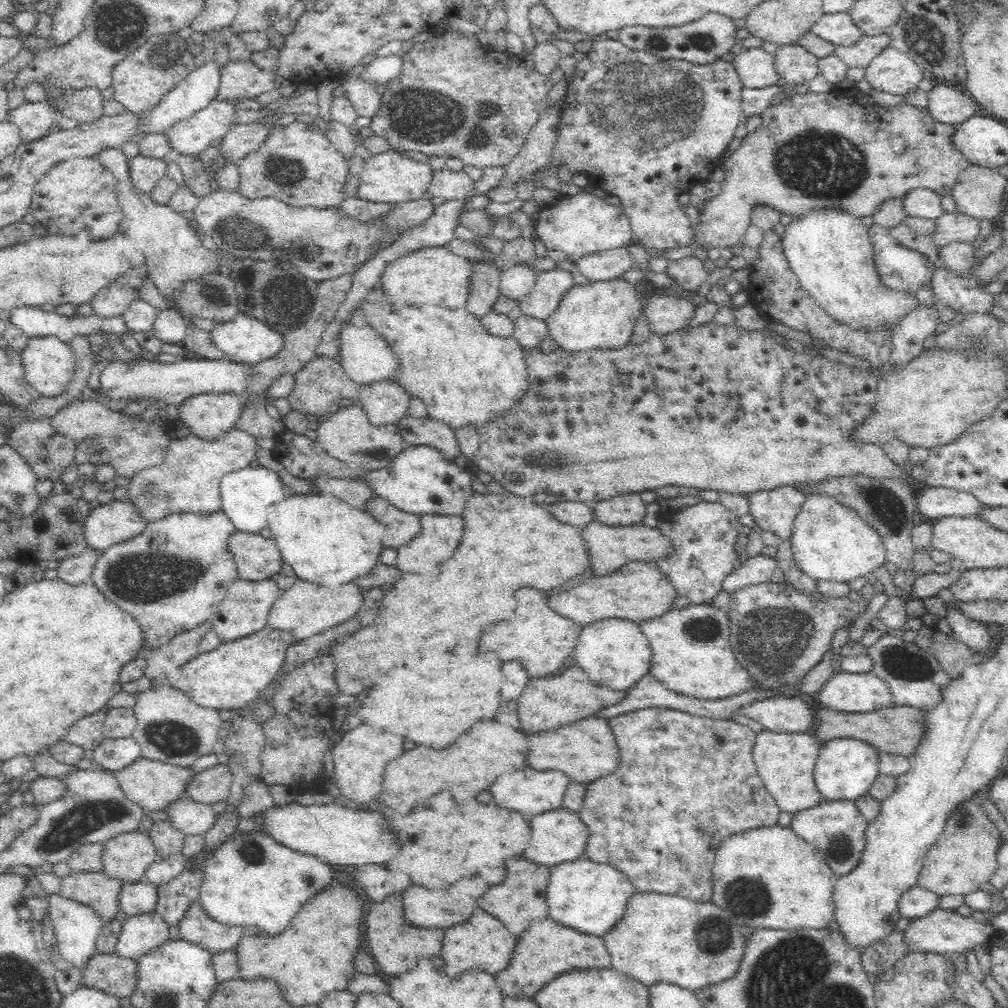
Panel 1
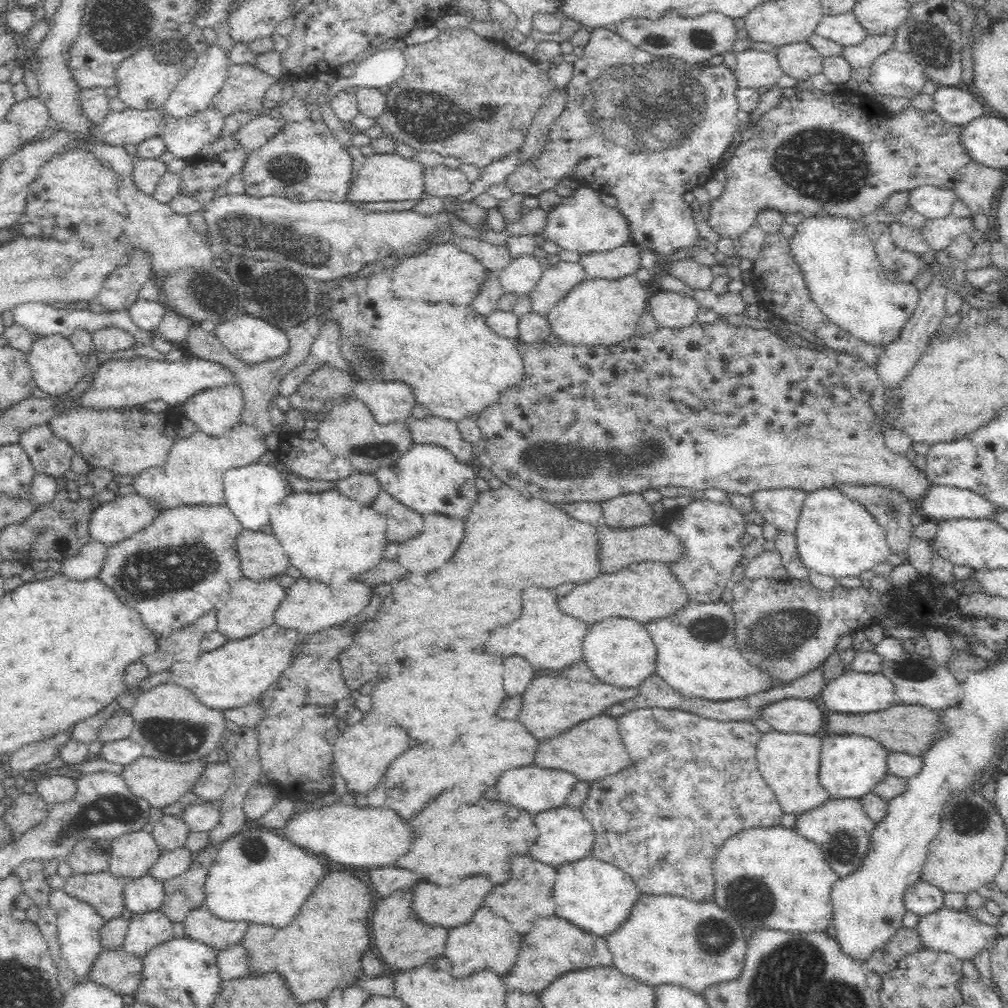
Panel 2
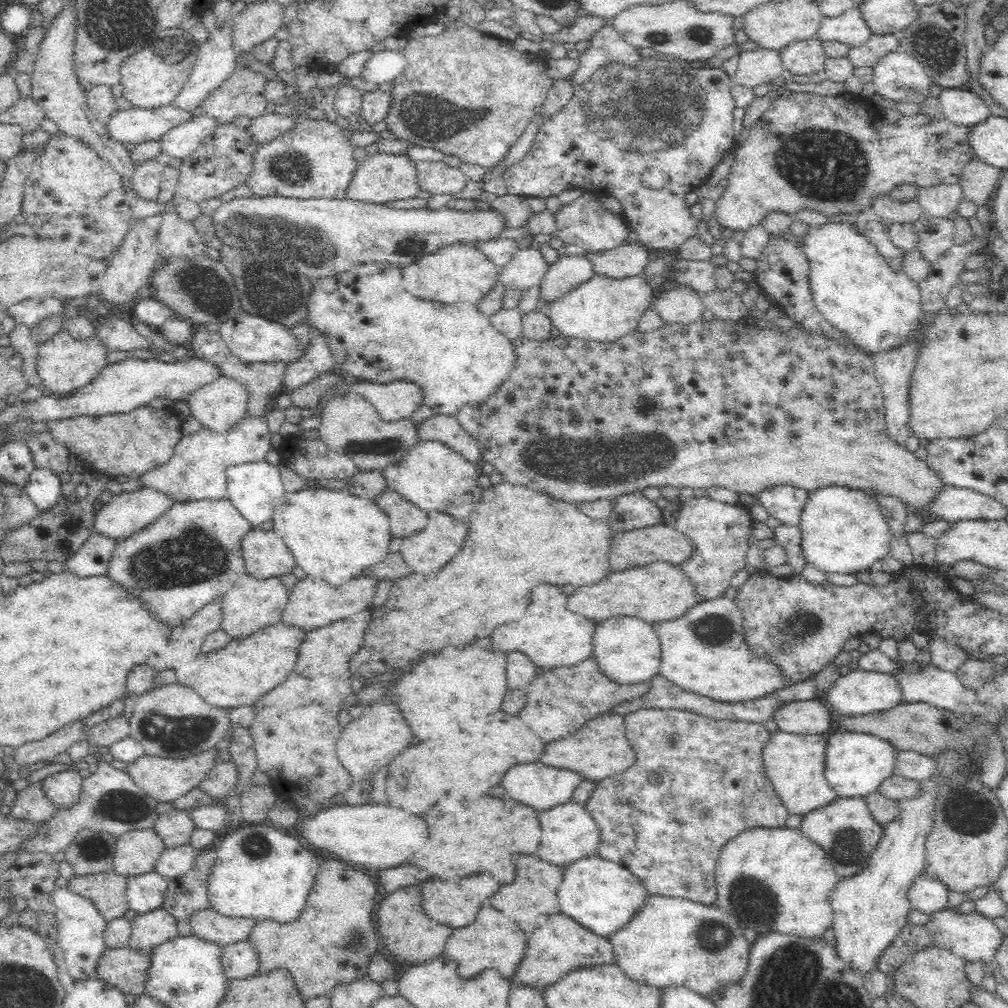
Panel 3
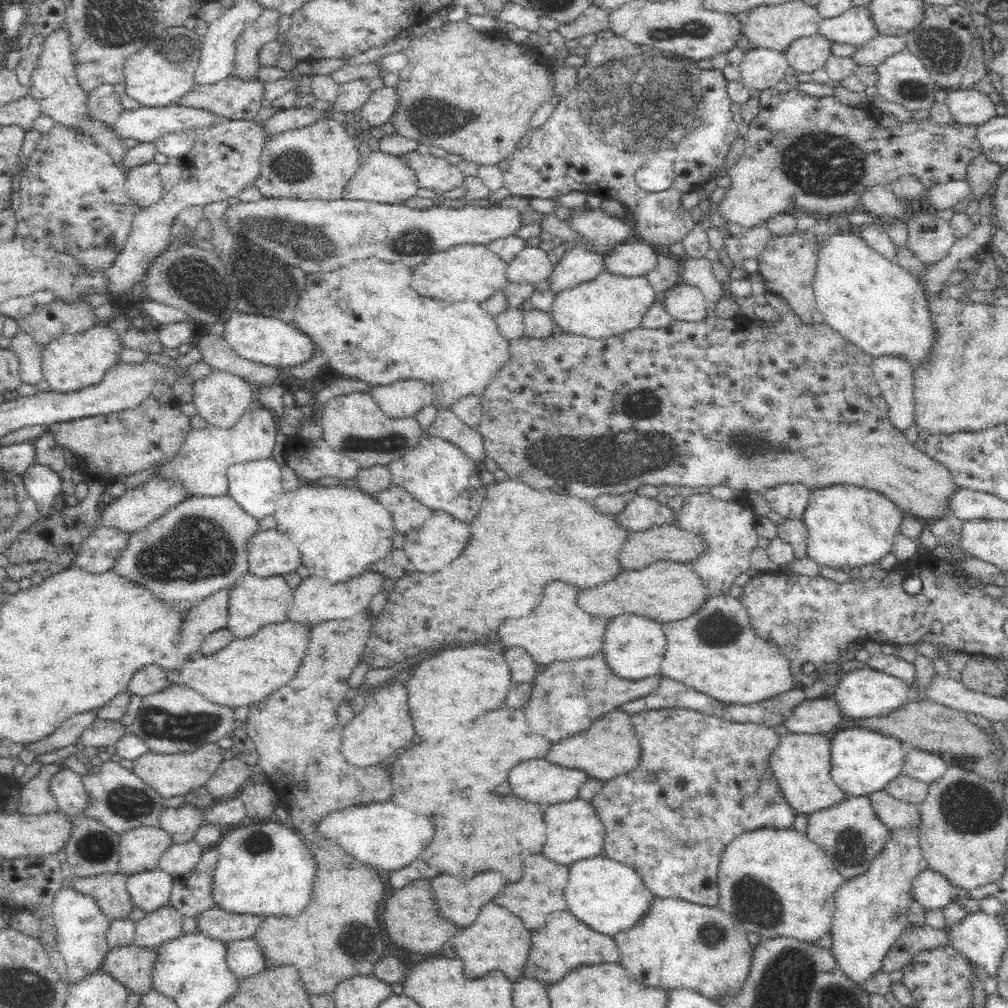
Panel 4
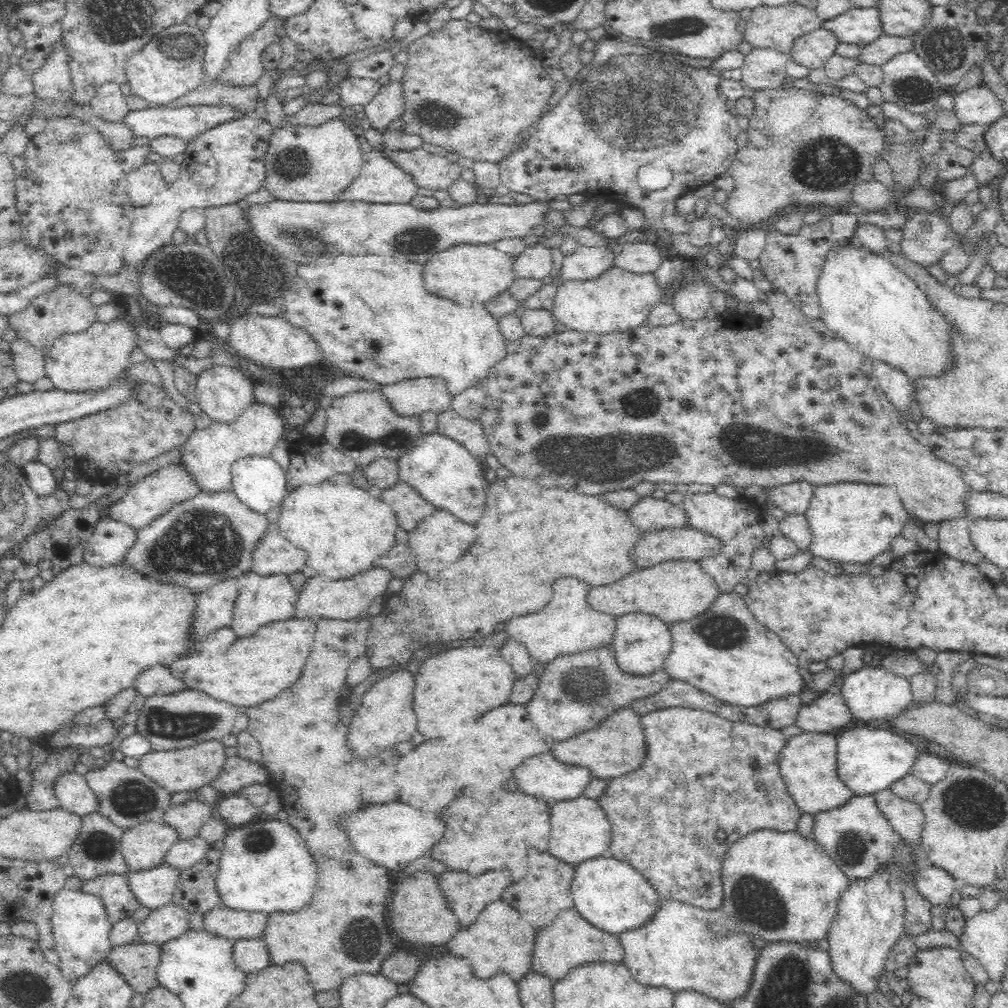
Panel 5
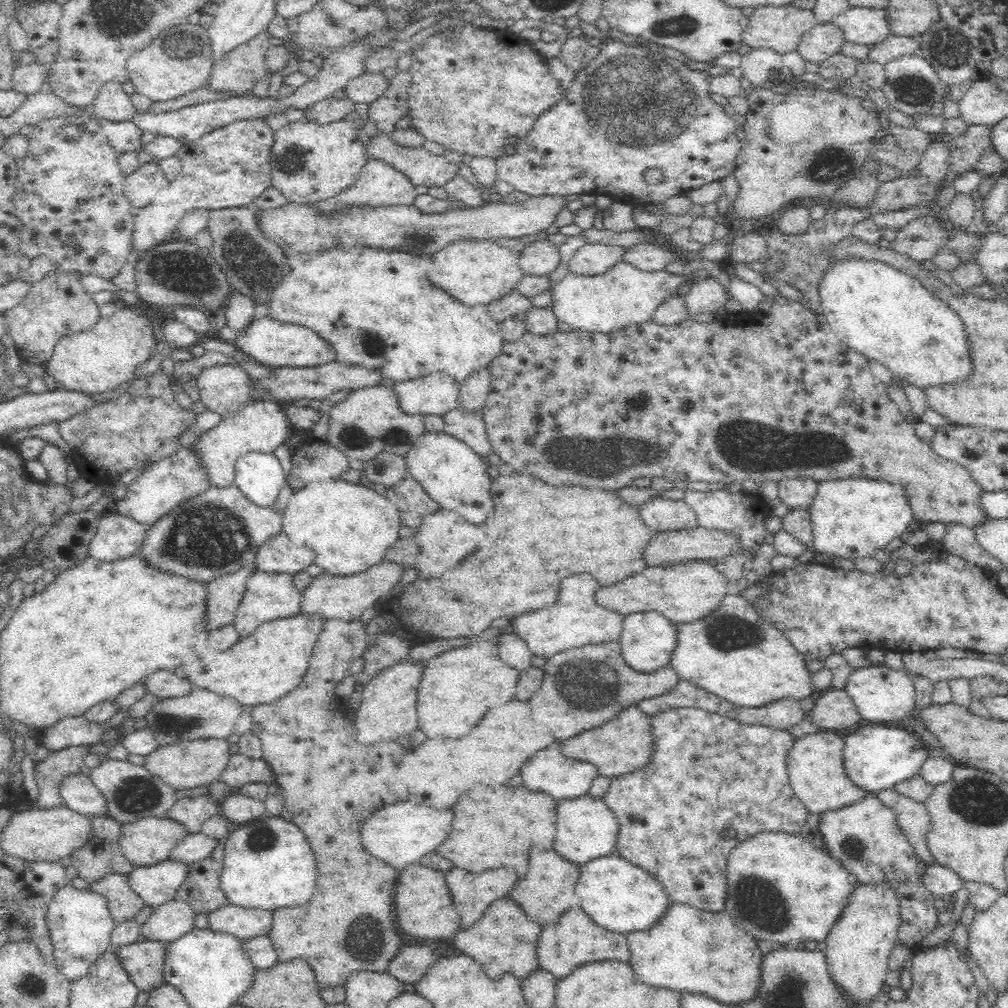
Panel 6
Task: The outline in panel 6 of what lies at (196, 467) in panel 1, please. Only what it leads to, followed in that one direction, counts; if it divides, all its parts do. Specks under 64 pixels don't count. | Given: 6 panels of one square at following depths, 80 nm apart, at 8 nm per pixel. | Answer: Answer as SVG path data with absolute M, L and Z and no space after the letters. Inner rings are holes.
M254 401L243 406L235 415L223 417L218 425L199 433L193 444L210 473L210 484L231 485L236 478L237 458L250 451L274 452L292 433L288 417L281 405L272 401Z

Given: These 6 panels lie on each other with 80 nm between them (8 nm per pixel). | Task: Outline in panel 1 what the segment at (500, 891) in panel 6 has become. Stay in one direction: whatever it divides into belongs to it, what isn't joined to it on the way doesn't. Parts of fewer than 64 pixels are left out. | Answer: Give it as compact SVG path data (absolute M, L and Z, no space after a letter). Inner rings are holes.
M480 876L456 882L448 890L428 890L426 886L410 886L401 894L404 898L404 917L412 924L435 929L450 928L456 924L462 924L472 916L474 908L478 906L478 898L490 888Z

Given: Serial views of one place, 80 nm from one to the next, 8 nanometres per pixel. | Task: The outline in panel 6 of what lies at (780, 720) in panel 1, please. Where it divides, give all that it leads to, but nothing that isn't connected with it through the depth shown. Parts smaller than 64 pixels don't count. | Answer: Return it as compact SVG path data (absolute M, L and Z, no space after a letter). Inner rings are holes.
M835 688L820 691L815 696L815 704L806 718L822 730L840 730L840 733L844 733L842 728L858 728L858 724L864 722L854 699L845 689Z

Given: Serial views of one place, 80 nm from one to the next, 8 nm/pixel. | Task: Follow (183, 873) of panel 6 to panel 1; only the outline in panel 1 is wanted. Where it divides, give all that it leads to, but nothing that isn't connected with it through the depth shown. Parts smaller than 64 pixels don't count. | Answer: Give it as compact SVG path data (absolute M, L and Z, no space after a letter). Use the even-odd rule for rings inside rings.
M145 879L132 882L123 881L118 902L120 909L128 917L152 912L158 902L158 886Z

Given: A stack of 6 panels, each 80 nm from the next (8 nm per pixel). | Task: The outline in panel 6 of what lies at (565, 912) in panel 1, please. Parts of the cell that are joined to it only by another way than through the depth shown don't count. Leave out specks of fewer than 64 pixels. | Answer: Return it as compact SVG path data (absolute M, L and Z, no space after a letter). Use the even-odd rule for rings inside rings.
M614 853L580 865L576 893L580 897L580 907L600 927L625 935L634 931L644 932L655 927L674 903L670 894L666 892L664 883L658 878L658 875L654 875L648 869Z

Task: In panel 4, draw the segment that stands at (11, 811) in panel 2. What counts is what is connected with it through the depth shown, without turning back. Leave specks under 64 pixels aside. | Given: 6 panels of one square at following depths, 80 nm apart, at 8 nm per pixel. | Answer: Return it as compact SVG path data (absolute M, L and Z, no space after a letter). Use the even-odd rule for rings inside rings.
M63 760L42 765L38 774L22 786L16 810L33 815L56 811L57 803L51 794L50 784L54 775L66 768Z

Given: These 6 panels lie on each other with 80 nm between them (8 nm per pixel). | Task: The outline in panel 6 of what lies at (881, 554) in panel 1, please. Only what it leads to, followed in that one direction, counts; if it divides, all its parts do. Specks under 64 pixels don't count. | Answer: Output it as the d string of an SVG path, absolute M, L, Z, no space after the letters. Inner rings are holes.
M828 477L820 481L808 509L813 527L813 542L809 548L831 558L841 557L853 561L868 558L876 550L886 548L896 538L905 537L910 528L919 526L911 507L910 491L906 486L868 477Z

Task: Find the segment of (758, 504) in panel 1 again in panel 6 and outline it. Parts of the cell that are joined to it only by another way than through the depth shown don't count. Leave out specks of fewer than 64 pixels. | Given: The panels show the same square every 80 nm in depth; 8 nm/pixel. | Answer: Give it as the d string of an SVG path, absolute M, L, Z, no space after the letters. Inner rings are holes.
M807 476L783 478L778 481L778 499L789 509L808 509L816 496L819 482Z

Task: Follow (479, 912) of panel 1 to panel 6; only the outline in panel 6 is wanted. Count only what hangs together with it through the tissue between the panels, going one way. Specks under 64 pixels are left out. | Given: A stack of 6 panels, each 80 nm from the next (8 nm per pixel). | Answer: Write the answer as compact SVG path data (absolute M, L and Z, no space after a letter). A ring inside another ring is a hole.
M502 898L489 906L488 912L470 928L461 929L454 934L454 948L461 954L480 961L486 969L486 975L493 979L504 975L523 979L539 967L536 950L543 930L538 923L528 922L525 914L514 900Z

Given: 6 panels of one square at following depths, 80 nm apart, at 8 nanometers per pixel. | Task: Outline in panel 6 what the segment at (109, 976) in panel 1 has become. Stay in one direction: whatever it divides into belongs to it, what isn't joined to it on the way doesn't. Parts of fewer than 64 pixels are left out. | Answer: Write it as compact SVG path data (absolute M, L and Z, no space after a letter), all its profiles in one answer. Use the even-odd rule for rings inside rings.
M141 938L115 950L140 992L149 994L165 983L163 966L168 952L166 941Z

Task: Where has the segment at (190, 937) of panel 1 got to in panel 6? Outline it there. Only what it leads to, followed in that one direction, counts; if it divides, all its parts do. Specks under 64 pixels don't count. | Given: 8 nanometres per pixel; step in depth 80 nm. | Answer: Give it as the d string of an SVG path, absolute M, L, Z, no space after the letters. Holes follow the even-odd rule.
M230 902L207 915L208 927L212 930L225 932L242 940L268 935L274 922L271 910L244 908Z

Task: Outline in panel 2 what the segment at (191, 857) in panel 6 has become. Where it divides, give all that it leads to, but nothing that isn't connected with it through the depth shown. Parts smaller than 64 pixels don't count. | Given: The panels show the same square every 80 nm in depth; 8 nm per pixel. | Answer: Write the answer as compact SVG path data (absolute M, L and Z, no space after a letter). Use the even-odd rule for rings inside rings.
M186 846L164 851L148 870L148 874L163 881L180 876L195 864L196 855Z

